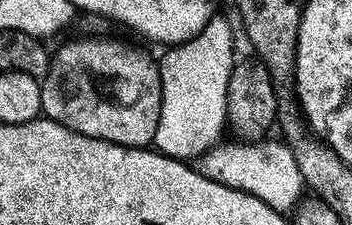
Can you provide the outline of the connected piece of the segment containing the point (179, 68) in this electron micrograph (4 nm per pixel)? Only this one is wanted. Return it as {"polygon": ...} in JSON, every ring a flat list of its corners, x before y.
{"polygon":[[215,16,204,24,202,31,187,42,171,45,157,63,160,80,174,78,178,86,162,82,160,120,152,146,160,154,179,160,198,160,207,150,219,145,222,129,227,129,226,97,230,71,236,65,234,58,234,30,230,22]]}

